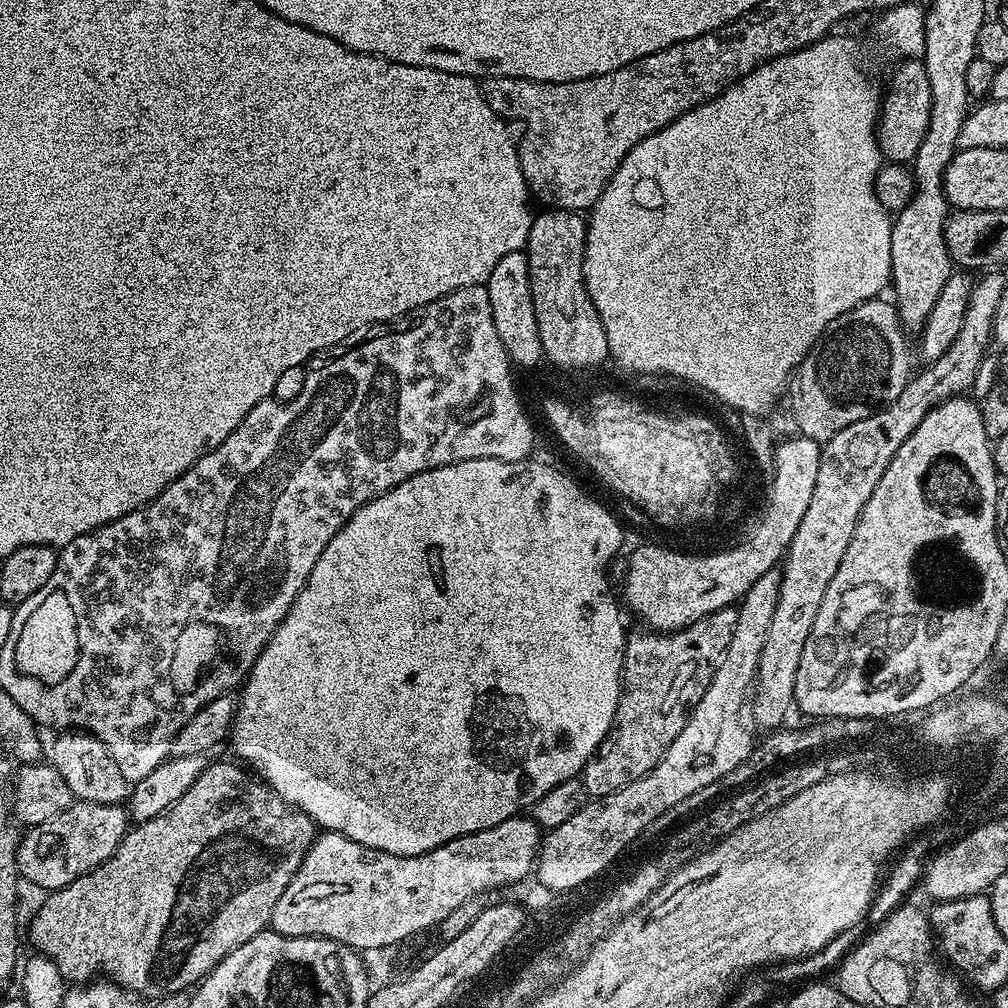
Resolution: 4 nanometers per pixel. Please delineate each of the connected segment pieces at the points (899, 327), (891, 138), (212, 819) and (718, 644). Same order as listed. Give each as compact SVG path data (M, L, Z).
M868 300L831 323L795 369L786 390L799 435L821 444L902 394L912 376L906 332L891 301Z
M906 58L893 72L890 82L881 101L881 113L878 121L877 140L880 143L881 155L891 163L911 163L916 156L918 146L929 126L930 86L925 76L923 61Z
M209 763L208 767L202 770L202 774L198 774L194 786L190 786L190 790L186 790L186 794L182 794L182 798L178 798L178 802L174 806L170 806L170 810L158 814L158 818L150 818L150 822L142 822L129 827L118 850L114 850L114 854L110 858L106 858L106 862L102 862L94 870L74 878L74 882L49 891L45 895L48 897L41 902L40 909L33 914L32 925L26 928L26 936L27 939L28 936L32 939L32 944L36 947L33 949L39 955L49 956L52 959L54 966L58 966L58 970L64 975L65 981L88 982L103 974L107 979L119 984L121 988L127 988L129 992L148 1002L160 1000L166 995L175 994L175 992L187 993L189 989L199 984L208 973L212 972L214 966L218 966L218 962L222 962L222 958L226 958L226 954L238 950L238 946L242 946L242 942L250 942L250 938L254 938L271 925L274 906L278 906L278 898L282 898L286 886L290 886L298 866L302 864L302 858L306 858L310 846L315 842L318 826L306 813L293 808L282 799L263 780L255 775L247 776L243 772L245 769L239 763L231 763Z
M735 607L723 608L676 632L640 630L644 632L627 633L624 642L624 674L616 717L607 738L600 743L600 749L596 751L596 755L591 756L582 773L584 788L589 797L599 798L622 790L630 782L647 776L664 757L670 742L674 742L674 738L682 734L682 726L686 726L696 703L700 701L702 694L706 694L706 686L710 686L720 657L726 646L730 646L730 638L736 629L736 613Z

